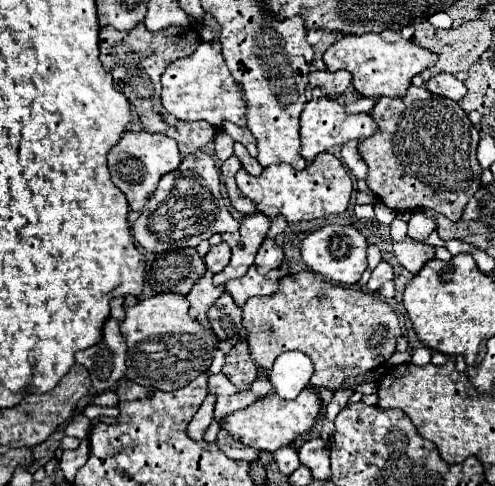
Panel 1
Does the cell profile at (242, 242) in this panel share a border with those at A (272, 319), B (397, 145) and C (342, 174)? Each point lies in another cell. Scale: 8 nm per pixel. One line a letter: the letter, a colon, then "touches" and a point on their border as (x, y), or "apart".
A: apart
B: apart
C: touches (264, 214)

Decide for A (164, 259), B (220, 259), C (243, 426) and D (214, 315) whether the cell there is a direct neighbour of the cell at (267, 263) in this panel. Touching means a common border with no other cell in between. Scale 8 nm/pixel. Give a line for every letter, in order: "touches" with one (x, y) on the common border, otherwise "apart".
A: apart
B: apart
C: apart
D: apart

